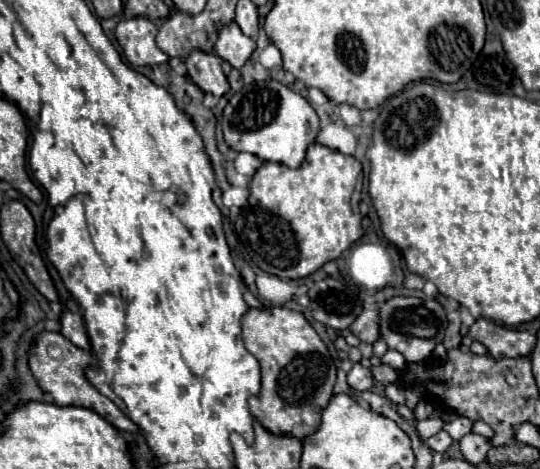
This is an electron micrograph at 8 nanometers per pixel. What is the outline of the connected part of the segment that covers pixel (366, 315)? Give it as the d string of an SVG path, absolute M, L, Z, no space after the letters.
M365 309L359 319L351 325L351 333L359 337L365 343L375 343L379 335L379 311L377 309Z

